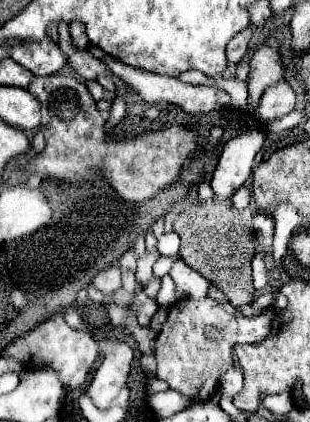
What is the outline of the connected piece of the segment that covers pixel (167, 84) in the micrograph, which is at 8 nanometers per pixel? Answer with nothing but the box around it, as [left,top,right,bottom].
[103,57,229,113]

